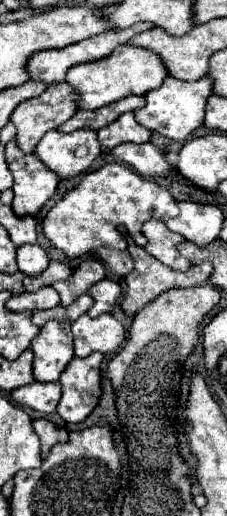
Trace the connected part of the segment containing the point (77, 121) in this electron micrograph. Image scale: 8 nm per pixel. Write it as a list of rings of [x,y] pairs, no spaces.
[[[124,97],[120,101],[114,101],[106,107],[100,107],[100,109],[94,109],[94,111],[76,111],[66,123],[62,123],[58,129],[62,133],[72,133],[72,131],[78,131],[78,129],[102,129],[106,127],[108,123],[116,121],[122,113],[126,111],[132,111],[136,107],[142,107],[144,105],[144,99],[142,97]]]

